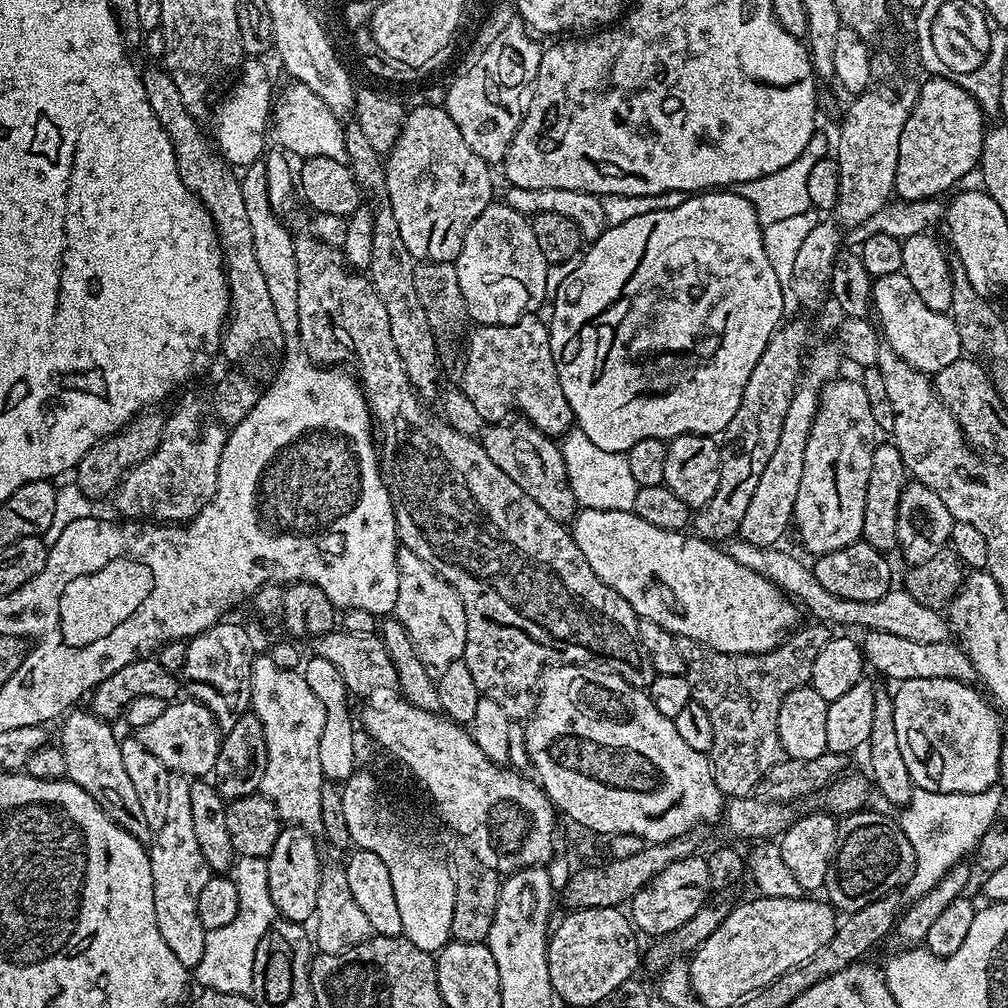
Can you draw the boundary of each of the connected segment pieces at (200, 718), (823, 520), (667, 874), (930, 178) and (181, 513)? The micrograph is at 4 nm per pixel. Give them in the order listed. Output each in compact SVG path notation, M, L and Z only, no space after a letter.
M184 698L165 706L162 714L150 722L150 726L135 729L134 739L142 742L142 746L146 746L146 750L150 750L150 754L154 754L154 758L158 758L158 762L162 762L169 773L204 778L216 765L222 733L216 725L214 714L210 714L206 706L194 699Z
M831 380L820 389L820 405L810 430L810 438L806 442L806 450L802 458L802 482L798 482L798 498L794 502L792 518L794 532L800 535L804 548L812 552L813 557L825 556L834 550L842 550L846 546L857 543L863 537L862 514L866 510L866 482L870 482L870 462L872 452L878 443L878 429L874 422L870 400L861 381Z
M700 854L687 856L666 866L662 874L658 874L642 890L638 890L638 894L632 896L630 919L648 938L665 936L667 932L678 930L678 926L690 922L690 918L694 918L694 914L698 914L698 910L705 907L707 900L704 899L708 892L710 893L710 874L707 859Z
M944 76L928 78L916 92L916 102L906 118L904 129L901 132L901 141L898 142L897 170L895 195L902 200L930 200L939 197L947 188L955 189L963 176L977 171L984 145L986 131L986 113L978 106L978 102L967 92L962 90L952 80Z
M200 396L179 397L180 405L171 413L167 413L164 421L164 437L150 458L146 458L138 466L134 466L121 482L115 493L114 501L125 512L128 518L147 518L152 522L191 522L195 516L212 501L218 482L218 466L222 458L224 443L228 440L225 425L204 420L206 400Z

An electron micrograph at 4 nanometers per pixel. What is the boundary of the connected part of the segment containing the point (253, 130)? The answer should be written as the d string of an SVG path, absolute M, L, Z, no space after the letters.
M247 59L239 74L234 88L223 98L218 115L214 118L214 142L228 164L245 168L261 159L265 151L266 124L270 122L274 91L267 68L258 60Z

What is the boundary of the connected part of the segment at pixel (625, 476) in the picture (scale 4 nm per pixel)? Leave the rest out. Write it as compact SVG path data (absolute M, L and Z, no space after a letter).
M579 430L569 431L563 437L562 451L564 469L568 475L567 485L580 508L632 511L637 487L625 453L598 450L598 446L594 446L594 442L590 442L590 438L586 438L586 434Z

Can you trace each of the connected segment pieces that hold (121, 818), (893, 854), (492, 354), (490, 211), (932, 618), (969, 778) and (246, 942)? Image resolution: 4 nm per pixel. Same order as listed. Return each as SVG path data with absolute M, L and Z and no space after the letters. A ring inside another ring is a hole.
M80 710L69 711L59 725L61 728L58 747L62 750L62 758L66 758L67 779L74 781L78 786L82 786L82 790L86 790L86 794L90 794L90 798L94 798L94 802L98 802L100 809L102 809L115 824L122 826L122 830L126 830L132 837L141 842L151 841L154 832L153 829L148 827L146 814L142 814L142 805L138 803L138 793L134 791L134 785L130 783L130 777L126 775L126 769L122 762L120 740L118 736L112 733L113 725L100 716L95 716L90 710L84 710L84 712L76 711Z
M863 810L856 812L852 815L845 816L843 819L837 823L836 826L836 851L832 857L832 864L828 867L828 879L824 881L823 891L828 892L826 895L827 903L831 904L833 908L836 909L837 913L840 914L851 914L862 910L862 906L870 906L870 902L874 902L878 898L887 896L889 892L894 892L903 889L903 884L907 882L908 879L913 879L914 873L918 868L918 861L914 858L914 850L910 846L910 842L906 838L906 834L900 828L899 823L895 819L887 820L880 812L870 812L871 810Z
M535 315L523 316L514 325L484 325L473 327L473 332L467 333L468 345L464 348L464 369L460 372L458 387L474 402L478 414L486 422L500 422L515 408L520 408L519 415L547 436L560 438L573 427L570 403L562 392L558 370L555 368L554 356L551 353L549 325L543 320L536 320Z
M505 202L488 204L486 210L482 210L482 214L478 214L478 218L474 218L474 226L470 226L470 230L466 230L466 238L462 242L462 250L454 263L458 274L458 283L461 288L468 286L466 284L468 272L474 272L474 270L476 272L506 272L506 276L520 278L520 282L526 284L530 296L534 296L534 300L526 300L526 306L532 306L533 314L541 311L542 305L545 303L546 297L550 292L550 286L548 290L548 271L550 271L550 265L534 238L534 230L532 229L529 217L516 209L512 209Z
M739 538L727 545L726 551L734 562L746 566L746 570L754 570L762 574L771 584L775 584L781 592L791 596L805 613L813 616L813 621L825 625L841 624L841 629L864 628L868 632L885 632L898 634L898 638L910 638L910 642L942 642L950 636L950 625L937 609L922 606L911 594L903 590L889 590L882 598L874 598L874 602L854 602L850 598L838 598L838 594L830 594L822 582L814 575L811 567L803 564L796 556L783 552L783 547L763 548Z
M914 678L895 689L892 697L895 733L916 788L978 794L999 781L1001 717L972 687L962 680Z
M249 856L239 857L234 864L232 879L237 886L239 894L239 912L236 918L223 928L216 928L207 931L204 935L204 950L202 962L194 970L194 980L200 984L199 987L222 993L238 993L249 995L253 986L254 955L257 954L258 942L262 935L269 929L277 917L276 907L273 899L270 898L269 890L269 864L265 857L250 858ZM234 962L244 962L244 972L240 976L234 976Z

